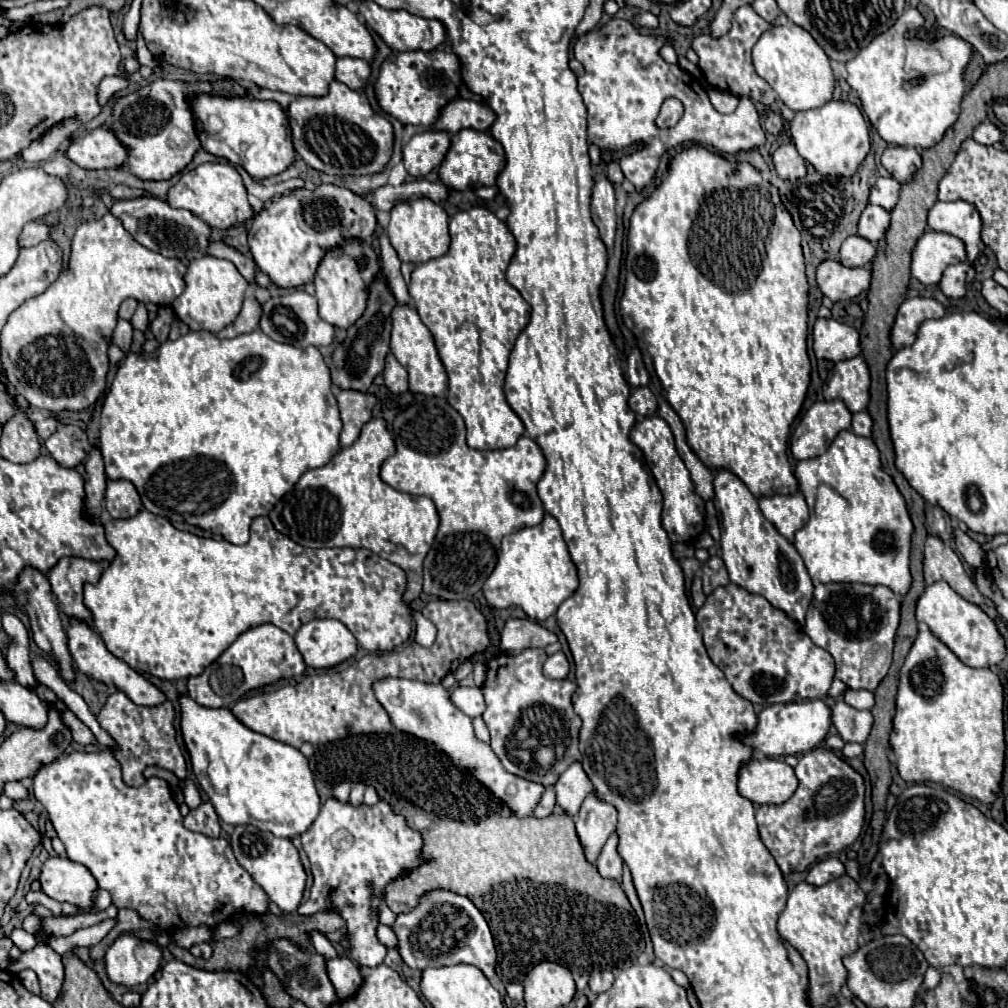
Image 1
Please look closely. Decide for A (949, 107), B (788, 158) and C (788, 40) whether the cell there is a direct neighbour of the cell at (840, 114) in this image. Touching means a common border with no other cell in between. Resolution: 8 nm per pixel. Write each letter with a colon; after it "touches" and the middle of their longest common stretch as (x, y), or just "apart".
A: touches (862, 113)
B: touches (798, 153)
C: touches (814, 108)

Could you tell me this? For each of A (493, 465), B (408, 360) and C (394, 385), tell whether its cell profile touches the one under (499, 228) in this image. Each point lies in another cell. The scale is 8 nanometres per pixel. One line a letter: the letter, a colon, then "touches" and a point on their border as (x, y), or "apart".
A: touches (465, 431)
B: touches (435, 345)
C: apart

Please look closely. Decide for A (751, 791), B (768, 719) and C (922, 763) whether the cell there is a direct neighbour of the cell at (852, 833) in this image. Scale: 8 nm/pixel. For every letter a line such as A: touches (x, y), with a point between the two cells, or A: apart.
A: touches (790, 797)
B: touches (810, 750)
C: apart

